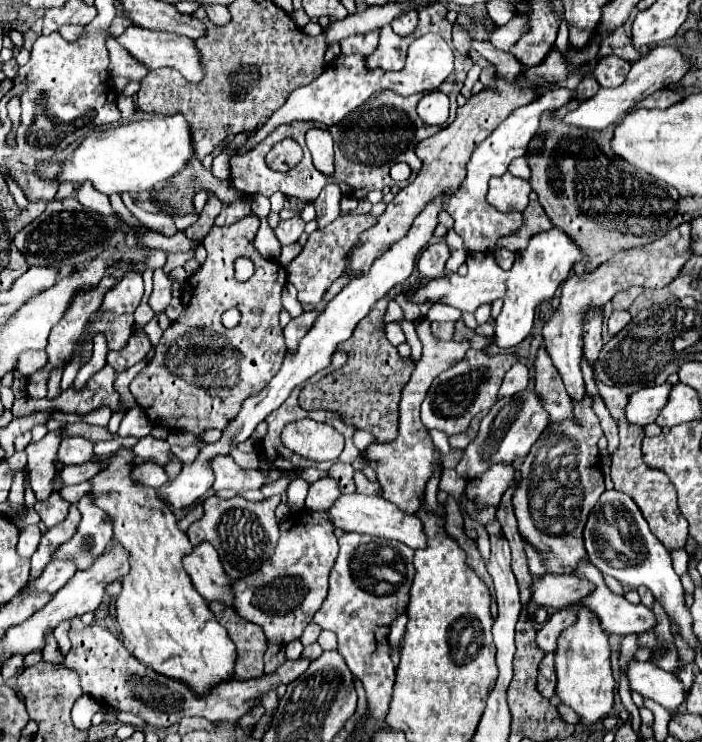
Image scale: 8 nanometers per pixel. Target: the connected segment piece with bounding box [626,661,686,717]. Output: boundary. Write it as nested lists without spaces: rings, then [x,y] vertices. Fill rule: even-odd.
[[[630,661],[626,675],[630,679],[632,691],[638,691],[642,697],[660,703],[664,709],[668,709],[672,717],[682,711],[686,691],[676,675],[666,673],[662,669],[654,669],[654,665],[650,665],[648,661]]]

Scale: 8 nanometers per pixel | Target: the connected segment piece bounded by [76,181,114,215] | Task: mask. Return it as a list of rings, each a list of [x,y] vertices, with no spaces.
[[[84,181],[80,187],[76,187],[76,199],[78,199],[84,207],[94,209],[94,211],[98,211],[98,213],[102,213],[102,215],[112,215],[112,213],[114,213],[112,207],[110,207],[108,197],[102,195],[102,193],[98,193],[98,191],[94,191],[90,181],[88,181],[88,183]]]

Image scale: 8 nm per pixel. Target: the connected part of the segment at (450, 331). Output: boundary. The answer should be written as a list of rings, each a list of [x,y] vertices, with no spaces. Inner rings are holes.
[[[452,321],[432,323],[432,333],[434,333],[434,337],[438,337],[438,339],[452,339],[452,335],[454,335],[454,325],[456,325],[456,323],[452,323]]]

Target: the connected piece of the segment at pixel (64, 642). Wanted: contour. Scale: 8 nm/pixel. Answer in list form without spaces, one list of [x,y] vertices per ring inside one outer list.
[[[64,621],[59,624],[56,629],[53,631],[53,635],[58,642],[60,651],[66,655],[70,650],[71,643],[68,637],[68,632],[70,629],[70,622]]]

